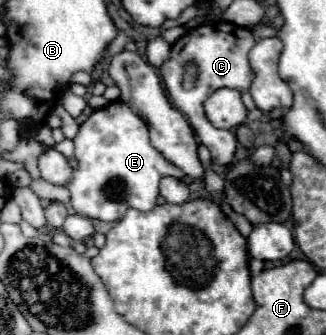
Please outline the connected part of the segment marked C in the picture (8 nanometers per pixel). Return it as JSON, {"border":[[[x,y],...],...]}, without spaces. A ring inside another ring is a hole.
{"border":[[[219,20],[219,22],[207,22],[201,24],[193,30],[189,30],[185,36],[181,36],[173,46],[171,46],[171,56],[169,60],[161,66],[161,76],[165,82],[165,88],[173,100],[173,104],[187,114],[197,140],[209,148],[211,158],[215,164],[221,166],[229,166],[235,158],[235,148],[237,148],[237,138],[235,134],[231,134],[229,130],[221,130],[215,128],[203,112],[203,102],[209,94],[213,94],[219,88],[228,87],[244,92],[249,90],[249,82],[253,78],[253,72],[249,70],[249,62],[247,62],[247,54],[249,50],[255,46],[255,36],[251,34],[249,28],[241,28],[235,26],[231,22]],[[189,66],[193,66],[195,70],[199,70],[199,76],[195,76],[195,84],[193,88],[185,90],[183,88],[183,76],[189,70]]]}

